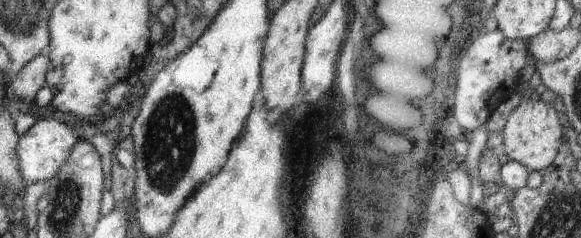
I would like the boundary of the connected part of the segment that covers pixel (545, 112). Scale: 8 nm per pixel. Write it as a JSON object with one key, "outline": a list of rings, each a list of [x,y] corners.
{"outline":[[[523,100],[511,113],[503,128],[503,144],[500,152],[506,153],[510,161],[520,162],[531,173],[546,168],[558,154],[560,145],[564,142],[563,127],[558,121],[558,112],[553,104],[540,100]]]}

